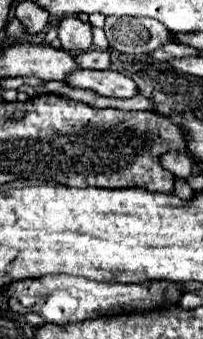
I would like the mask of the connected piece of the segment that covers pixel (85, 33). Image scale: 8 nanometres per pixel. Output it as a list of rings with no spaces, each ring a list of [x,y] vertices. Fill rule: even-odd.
[[[63,17],[57,23],[59,29],[59,41],[61,47],[67,49],[69,53],[83,53],[87,51],[93,43],[91,43],[91,27],[89,23],[83,23],[79,17]]]

